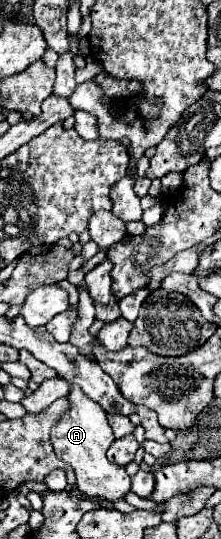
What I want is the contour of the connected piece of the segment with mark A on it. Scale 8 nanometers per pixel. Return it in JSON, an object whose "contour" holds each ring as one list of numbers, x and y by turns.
{"contour":[[73,384,67,400,69,400,69,408,63,412,59,422,51,428,51,446,57,458,63,458,63,462,71,464,77,476,77,488,83,496,89,496,93,500,105,500,105,502,115,502,123,498,131,488,131,478,123,466,109,462,105,456,107,448,115,440,107,424,107,414,101,412,101,406,89,400]]}

